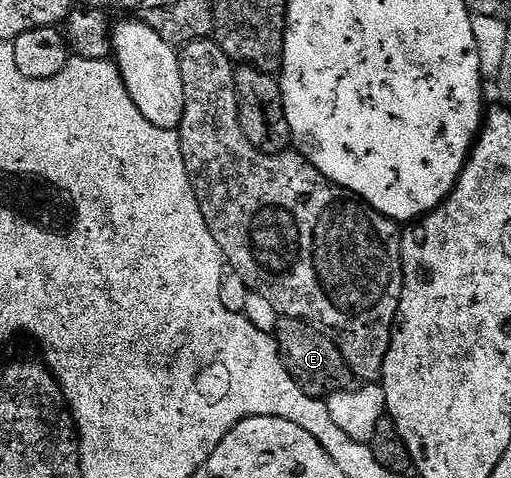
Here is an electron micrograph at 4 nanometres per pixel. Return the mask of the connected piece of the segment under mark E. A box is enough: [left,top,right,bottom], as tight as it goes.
[273,318,361,400]

